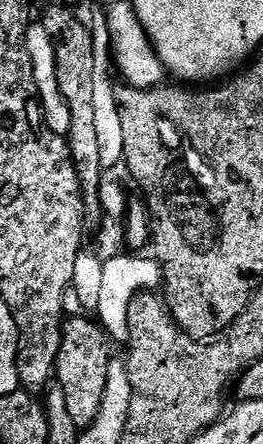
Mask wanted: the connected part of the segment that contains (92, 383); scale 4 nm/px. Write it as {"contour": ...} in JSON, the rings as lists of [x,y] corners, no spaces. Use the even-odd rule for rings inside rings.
{"contour":[[[70,315],[62,327],[62,342],[56,370],[56,385],[64,391],[64,403],[72,414],[72,423],[79,427],[91,425],[100,415],[100,403],[104,403],[104,387],[108,378],[108,363],[112,356],[106,333],[86,315]]]}

